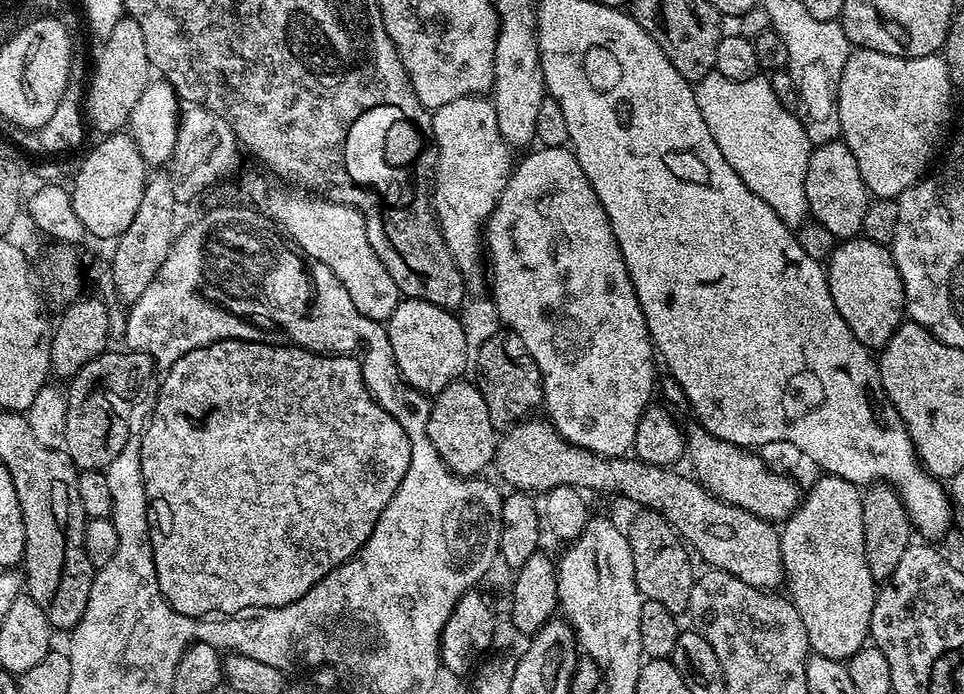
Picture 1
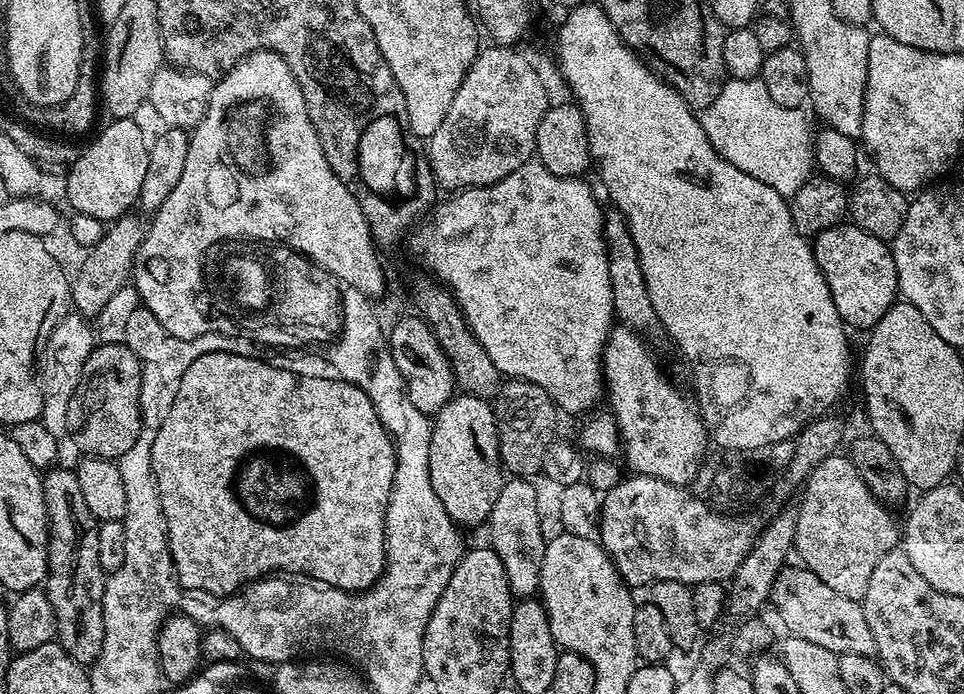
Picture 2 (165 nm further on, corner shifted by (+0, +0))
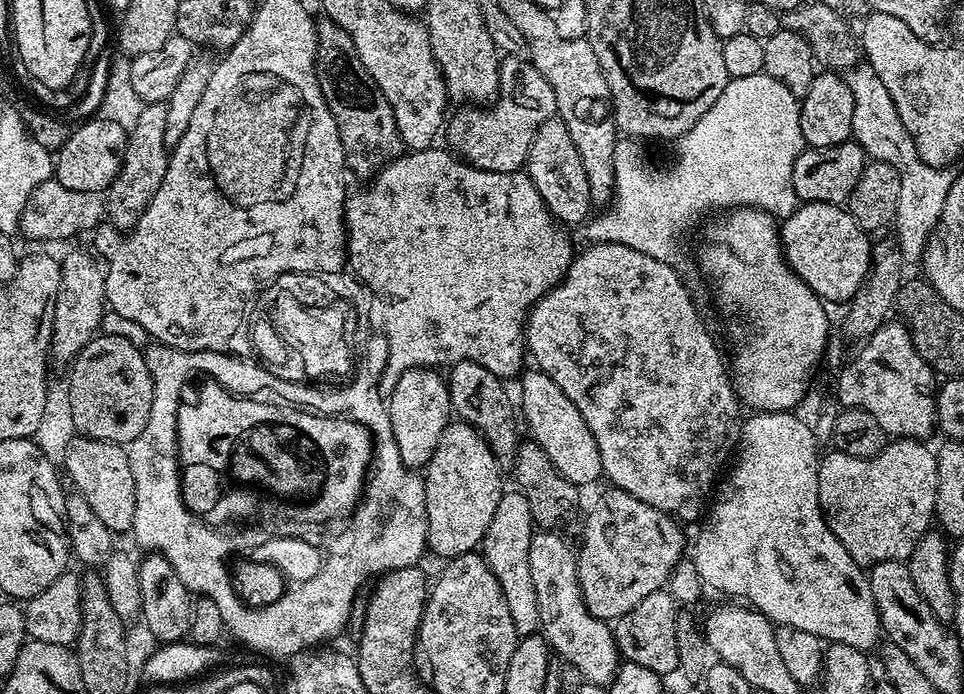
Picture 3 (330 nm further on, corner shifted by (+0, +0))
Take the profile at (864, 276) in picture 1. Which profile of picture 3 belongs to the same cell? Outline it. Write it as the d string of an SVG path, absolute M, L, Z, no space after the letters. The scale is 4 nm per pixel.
M818 201L801 203L795 212L783 217L779 229L788 267L810 286L812 293L825 302L851 301L872 267L873 241L848 213L847 207Z

